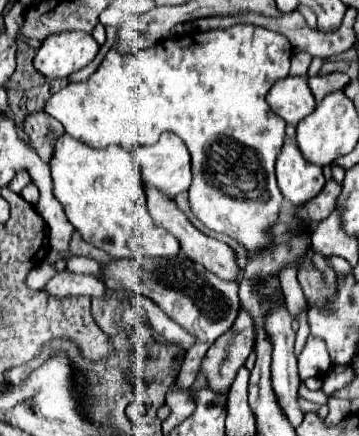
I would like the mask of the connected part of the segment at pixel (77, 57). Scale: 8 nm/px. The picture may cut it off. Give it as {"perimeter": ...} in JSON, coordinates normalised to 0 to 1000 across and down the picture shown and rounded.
{"perimeter":[[[242,73],[142,78],[114,96],[92,151],[125,179],[187,179],[237,156],[276,119],[276,101]]]}

